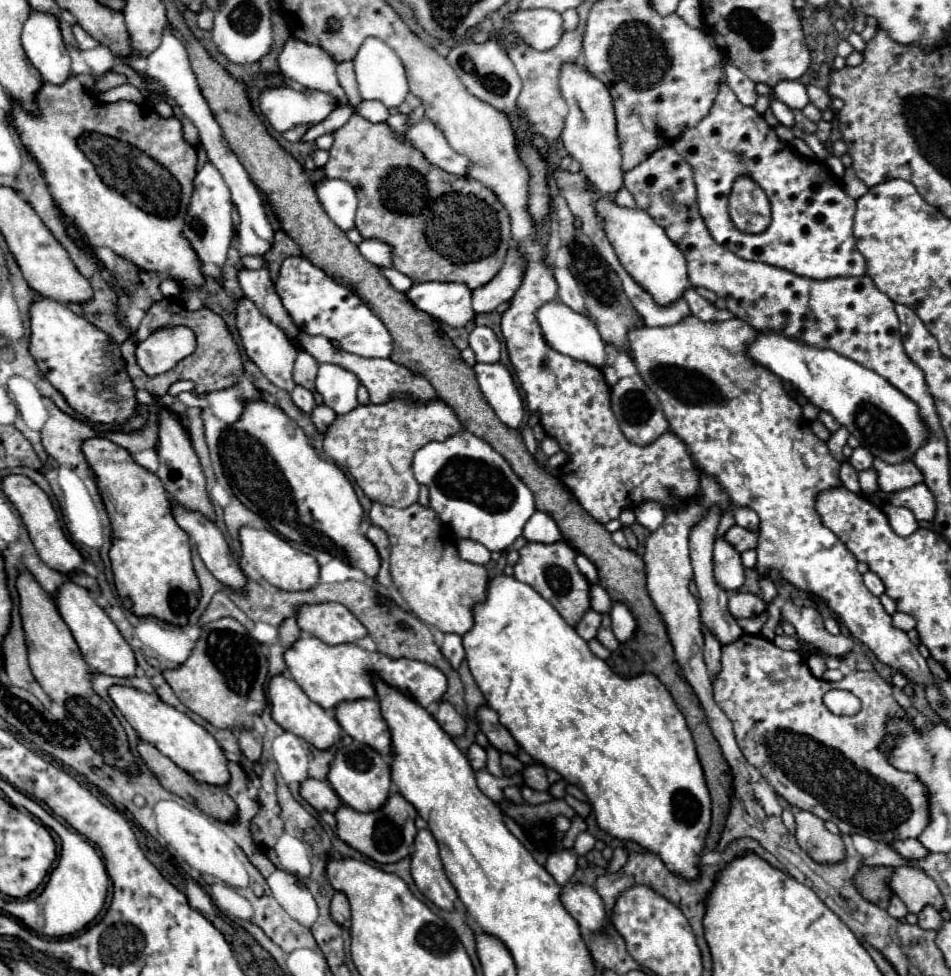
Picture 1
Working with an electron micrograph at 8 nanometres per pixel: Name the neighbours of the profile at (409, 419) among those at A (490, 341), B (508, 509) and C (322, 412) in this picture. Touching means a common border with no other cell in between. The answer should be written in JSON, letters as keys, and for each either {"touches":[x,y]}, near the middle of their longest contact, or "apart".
{"A":"apart","B":{"touches":[423,446]},"C":{"touches":[329,425]}}

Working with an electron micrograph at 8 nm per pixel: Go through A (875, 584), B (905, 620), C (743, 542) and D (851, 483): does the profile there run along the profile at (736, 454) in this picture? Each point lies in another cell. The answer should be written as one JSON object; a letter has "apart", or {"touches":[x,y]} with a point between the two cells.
{"A":{"touches":[867,587]},"B":{"touches":[897,627]},"C":{"touches":[758,539]},"D":{"touches":[839,475]}}

